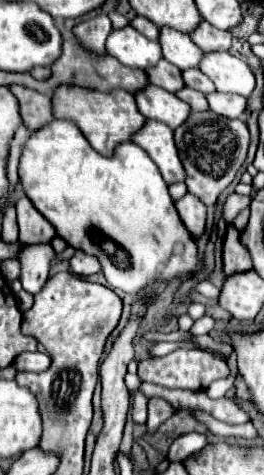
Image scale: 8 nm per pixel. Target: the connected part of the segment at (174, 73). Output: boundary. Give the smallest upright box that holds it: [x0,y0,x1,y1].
[145,60,185,92]

